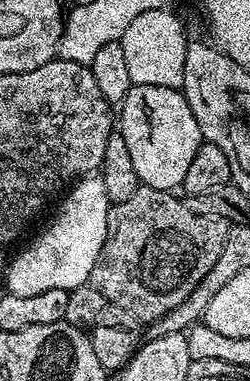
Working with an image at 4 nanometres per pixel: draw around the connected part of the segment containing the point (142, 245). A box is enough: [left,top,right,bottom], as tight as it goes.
[89,186,230,320]

